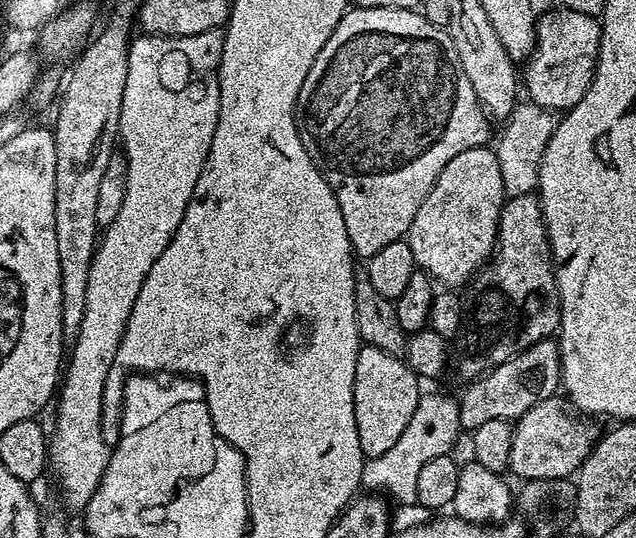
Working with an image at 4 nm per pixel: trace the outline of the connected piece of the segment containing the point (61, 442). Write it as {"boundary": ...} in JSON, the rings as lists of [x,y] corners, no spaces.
{"boundary":[[[213,29],[187,37],[138,35],[130,42],[128,79],[124,82],[124,101],[118,124],[120,149],[122,145],[121,152],[126,163],[124,203],[120,207],[120,215],[116,215],[111,225],[105,226],[104,236],[94,250],[88,271],[88,291],[84,298],[84,319],[80,319],[80,331],[72,338],[71,345],[74,346],[68,349],[64,376],[56,393],[58,418],[54,421],[54,433],[52,429],[48,441],[48,465],[52,473],[54,469],[58,476],[58,485],[63,489],[62,501],[70,509],[85,509],[108,467],[111,446],[103,437],[100,427],[104,379],[108,379],[108,367],[112,367],[116,347],[120,347],[128,315],[132,315],[132,306],[136,304],[136,295],[140,295],[140,287],[144,279],[148,279],[148,271],[152,271],[152,263],[160,259],[176,227],[180,227],[180,219],[184,219],[188,199],[192,199],[196,179],[200,179],[200,171],[212,147],[220,103],[218,64],[222,58],[223,36],[222,29]]]}

